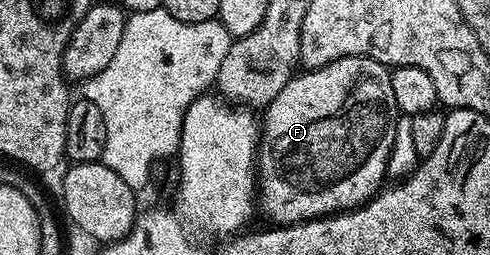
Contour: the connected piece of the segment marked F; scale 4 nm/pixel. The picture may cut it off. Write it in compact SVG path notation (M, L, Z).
M345 57L336 59L319 69L306 69L290 78L284 91L280 91L280 95L276 95L276 99L272 99L272 103L266 106L264 116L260 121L260 144L256 169L260 174L260 213L261 216L263 213L270 220L267 222L281 227L296 225L299 221L312 221L316 217L325 217L347 209L356 209L360 205L365 205L375 193L379 192L380 186L383 184L381 181L384 181L386 177L386 160L392 151L392 143L400 116L396 107L396 99L392 96L390 69L387 66L381 65L371 57Z

